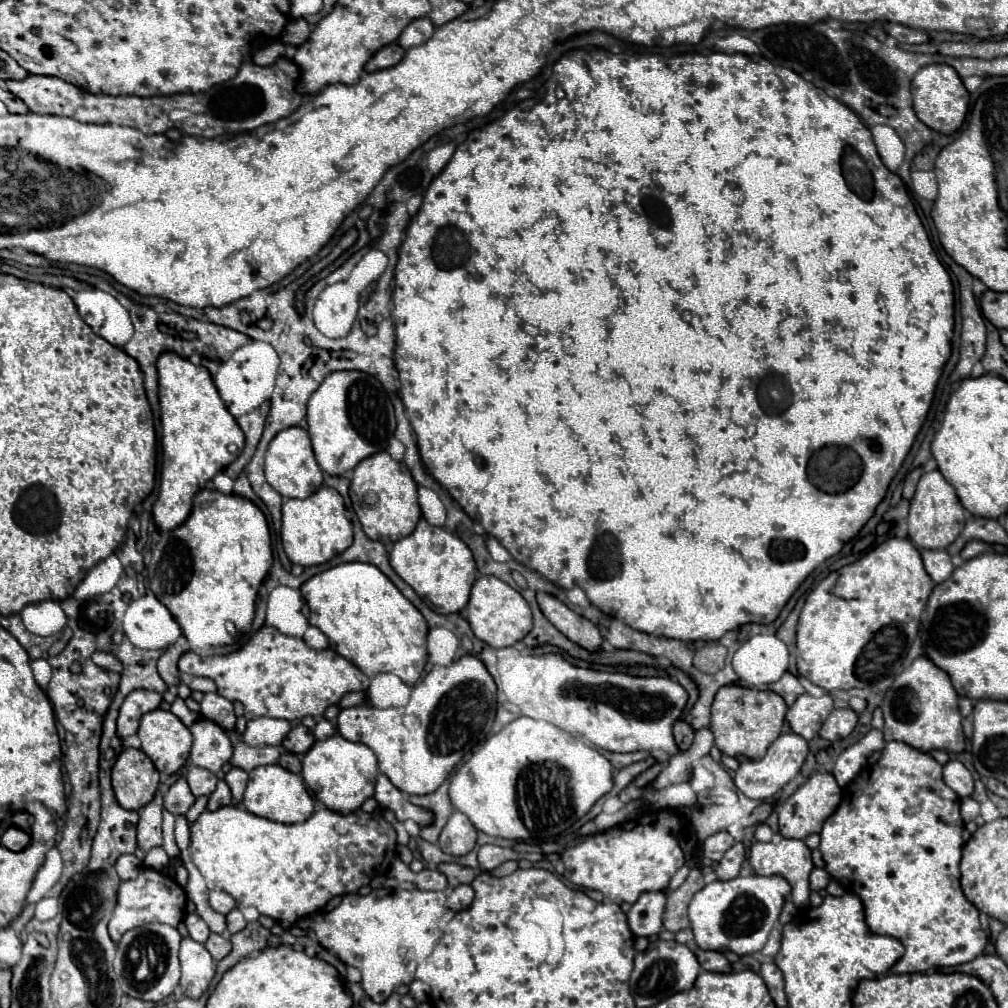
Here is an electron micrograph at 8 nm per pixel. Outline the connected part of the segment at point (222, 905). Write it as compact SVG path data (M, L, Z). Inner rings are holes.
M216 888L216 890L210 892L210 906L212 906L212 910L216 910L220 914L228 914L236 906L236 902L234 902L234 898L230 894Z

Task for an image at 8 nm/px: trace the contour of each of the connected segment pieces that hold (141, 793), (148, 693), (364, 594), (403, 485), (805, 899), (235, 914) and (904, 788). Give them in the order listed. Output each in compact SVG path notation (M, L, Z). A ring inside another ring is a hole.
M126 748L112 768L112 788L122 808L140 810L152 802L160 774L152 760L134 748Z
M136 690L130 692L120 708L118 716L118 734L120 738L126 738L130 734L136 734L138 722L146 712L152 712L160 706L162 696L152 690Z
M348 562L334 566L304 582L300 592L310 606L310 626L316 626L326 634L334 652L356 664L370 678L378 672L390 672L400 676L400 680L408 686L414 686L418 682L426 666L428 624L424 616L414 608L414 604L406 600L400 590L376 566L364 562Z
M388 452L368 456L354 468L350 480L350 498L362 524L362 530L370 540L386 538L396 542L408 536L422 516L418 506L418 486L410 470L406 468L406 464L396 462Z
M782 840L780 844L756 842L750 850L750 866L760 876L780 874L790 886L790 900L798 907L809 905L810 872L814 870L812 852L802 840Z
M234 908L228 916L228 930L232 932L232 934L236 934L236 932L240 932L240 930L244 930L246 928L246 918L244 918L244 914L238 910L238 908Z
M888 742L886 748L882 750L882 756L880 760L870 766L870 768L864 768L846 788L844 788L844 794L842 794L842 800L838 804L838 808L834 810L832 816L828 816L828 820L824 822L824 828L820 832L820 852L826 860L826 870L828 874L840 882L848 892L854 892L856 896L860 896L862 904L864 904L864 914L866 914L866 924L872 932L876 934L886 934L886 936L892 936L896 940L902 942L902 946L906 948L904 956L900 962L894 964L894 972L898 974L904 974L904 972L926 972L928 968L934 968L934 966L958 966L958 964L964 964L964 962L970 962L974 960L978 954L982 954L988 938L986 938L986 932L980 928L980 912L964 898L962 890L960 890L960 870L958 870L958 862L960 862L960 854L962 854L962 832L964 832L964 822L960 818L960 798L956 796L956 792L952 792L944 780L942 780L942 766L934 760L932 754L928 752L920 752L920 750L914 750L906 744L900 744L900 742Z

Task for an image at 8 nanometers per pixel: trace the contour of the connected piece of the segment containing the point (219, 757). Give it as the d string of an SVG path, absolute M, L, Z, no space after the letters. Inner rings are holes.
M198 720L190 726L194 736L190 760L196 766L218 772L232 758L232 744L228 732L212 720Z

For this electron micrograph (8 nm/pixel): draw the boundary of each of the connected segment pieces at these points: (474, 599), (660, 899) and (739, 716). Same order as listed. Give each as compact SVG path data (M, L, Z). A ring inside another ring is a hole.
M482 576L474 582L470 602L466 606L468 622L474 636L492 648L506 648L520 642L532 630L532 610L512 586L496 576Z
M644 892L628 912L628 926L636 936L652 936L662 928L666 892Z
M722 686L712 704L710 730L714 732L716 746L722 754L738 760L758 760L764 756L772 740L780 736L786 716L786 704L782 696L770 690L744 688L744 686Z

